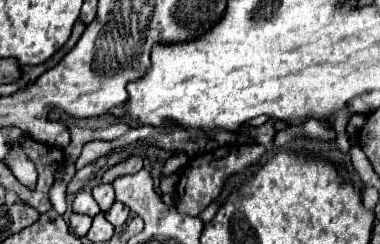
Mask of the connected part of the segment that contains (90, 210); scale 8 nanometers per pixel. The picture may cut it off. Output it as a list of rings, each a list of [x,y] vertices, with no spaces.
[[[79,191],[77,193],[77,197],[73,201],[73,211],[75,213],[85,213],[89,217],[95,217],[95,215],[101,213],[101,209],[97,207],[97,203],[95,203],[95,199],[89,191]]]

